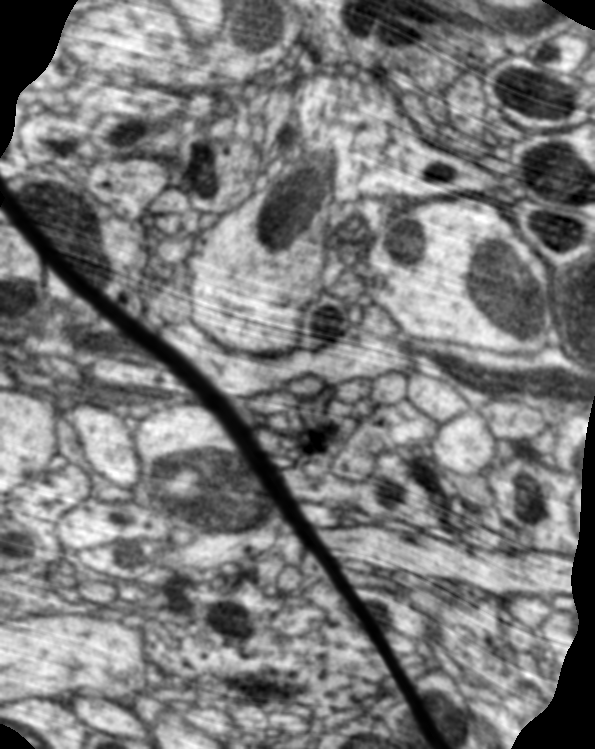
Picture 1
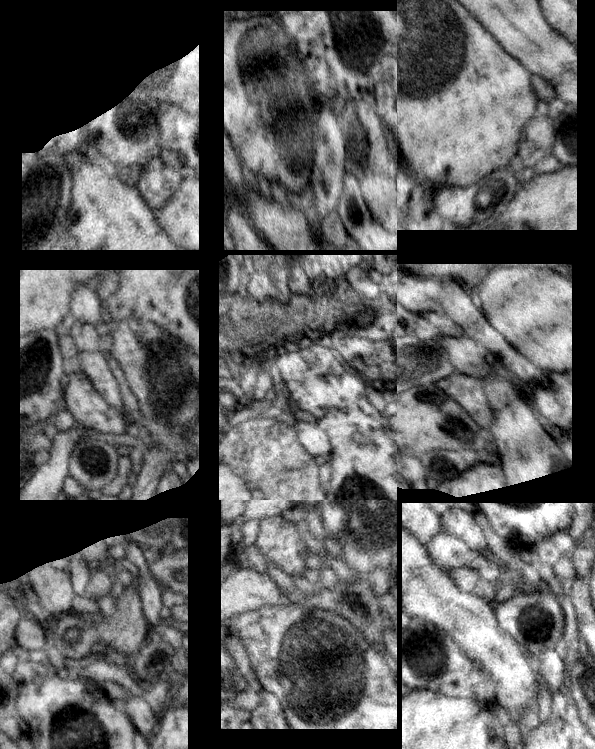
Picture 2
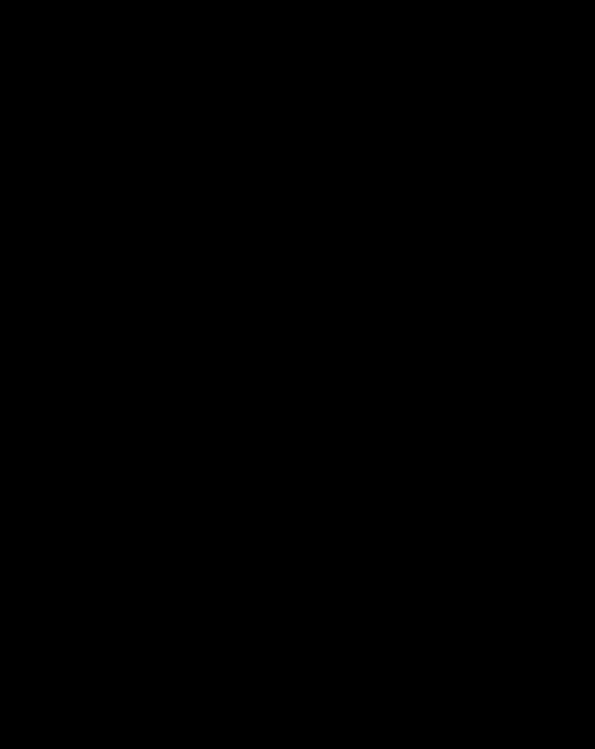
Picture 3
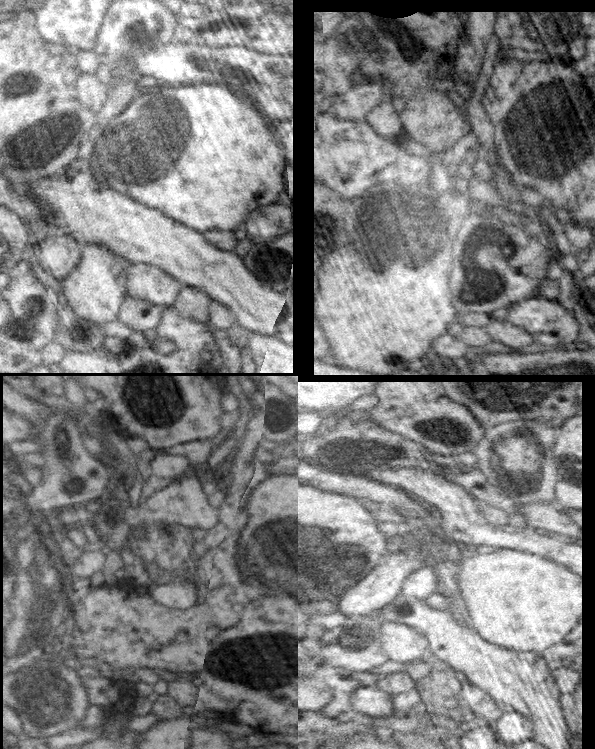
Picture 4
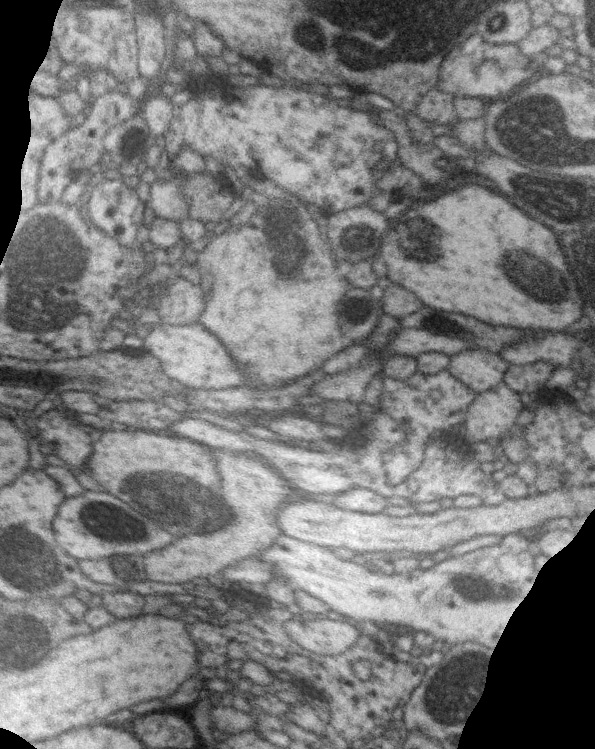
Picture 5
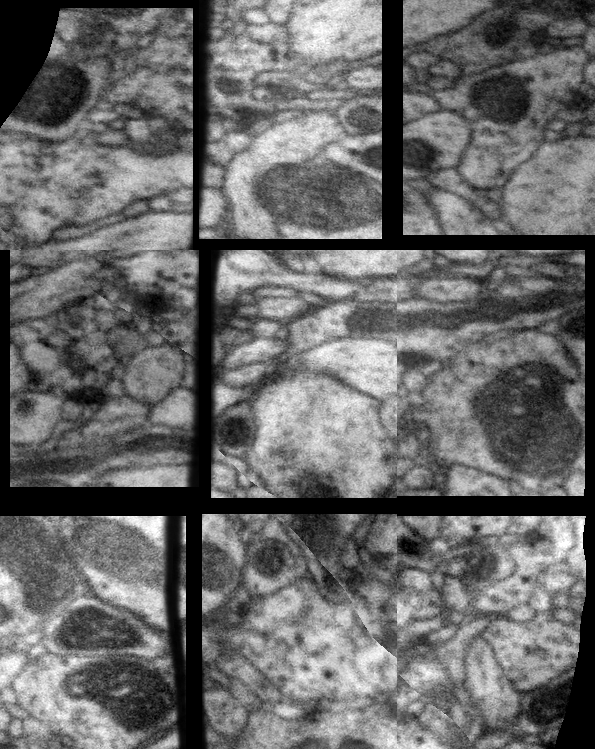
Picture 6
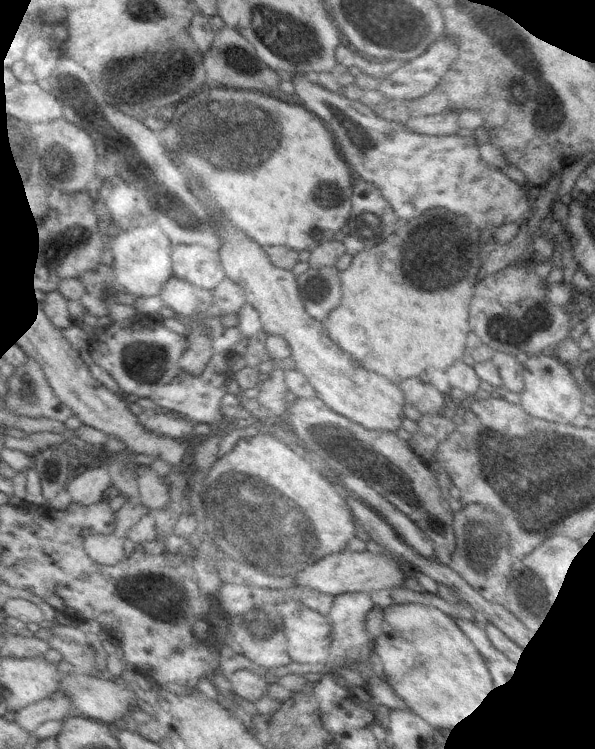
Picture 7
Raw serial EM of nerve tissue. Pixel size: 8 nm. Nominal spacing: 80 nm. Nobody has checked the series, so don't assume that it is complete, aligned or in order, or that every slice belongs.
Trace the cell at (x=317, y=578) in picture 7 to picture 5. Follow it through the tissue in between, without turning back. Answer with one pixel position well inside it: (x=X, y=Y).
(x=61, y=430)

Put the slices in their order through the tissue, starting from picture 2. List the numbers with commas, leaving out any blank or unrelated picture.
2, 4, 7, 1, 6, 5

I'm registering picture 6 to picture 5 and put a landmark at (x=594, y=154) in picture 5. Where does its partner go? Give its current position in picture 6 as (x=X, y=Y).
(x=70, y=686)

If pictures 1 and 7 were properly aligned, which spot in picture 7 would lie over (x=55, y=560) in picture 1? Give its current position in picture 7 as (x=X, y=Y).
(x=298, y=683)

